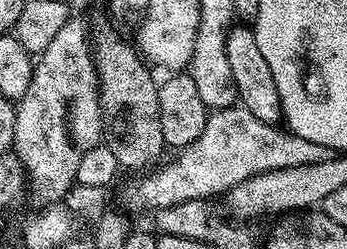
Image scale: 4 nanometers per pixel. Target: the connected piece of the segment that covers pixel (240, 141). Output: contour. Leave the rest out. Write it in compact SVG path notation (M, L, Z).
M239 105L213 110L201 135L173 155L176 156L168 164L149 170L137 187L125 193L126 206L149 207L149 212L155 213L182 201L212 201L215 195L222 197L234 189L234 185L242 185L242 181L255 175L321 163L330 158L328 148L314 145L314 141L306 141L306 137L298 137L283 126L258 121L250 109Z

